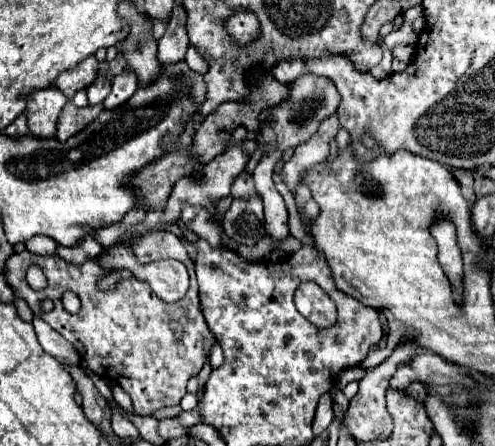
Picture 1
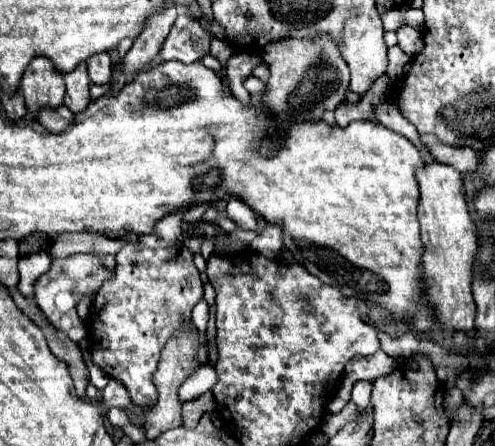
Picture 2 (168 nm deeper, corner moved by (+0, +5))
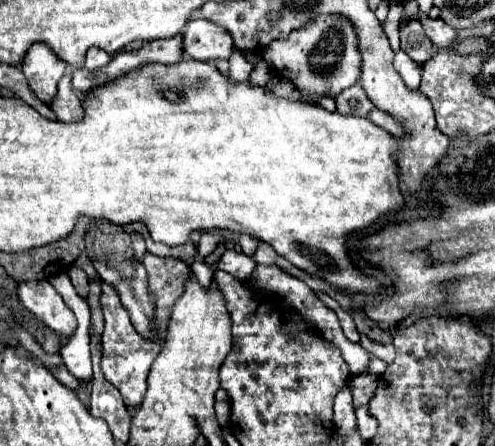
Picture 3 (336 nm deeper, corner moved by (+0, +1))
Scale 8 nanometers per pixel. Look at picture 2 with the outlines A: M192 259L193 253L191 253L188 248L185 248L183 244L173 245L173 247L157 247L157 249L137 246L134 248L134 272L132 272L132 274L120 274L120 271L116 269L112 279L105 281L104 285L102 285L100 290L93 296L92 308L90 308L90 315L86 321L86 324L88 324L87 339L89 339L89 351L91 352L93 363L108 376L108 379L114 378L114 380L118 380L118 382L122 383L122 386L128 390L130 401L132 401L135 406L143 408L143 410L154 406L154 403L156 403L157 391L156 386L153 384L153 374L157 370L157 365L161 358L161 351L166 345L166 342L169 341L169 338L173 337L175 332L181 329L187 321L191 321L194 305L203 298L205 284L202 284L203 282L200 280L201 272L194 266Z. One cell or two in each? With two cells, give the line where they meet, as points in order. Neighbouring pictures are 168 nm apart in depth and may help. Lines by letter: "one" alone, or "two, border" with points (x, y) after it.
A: one

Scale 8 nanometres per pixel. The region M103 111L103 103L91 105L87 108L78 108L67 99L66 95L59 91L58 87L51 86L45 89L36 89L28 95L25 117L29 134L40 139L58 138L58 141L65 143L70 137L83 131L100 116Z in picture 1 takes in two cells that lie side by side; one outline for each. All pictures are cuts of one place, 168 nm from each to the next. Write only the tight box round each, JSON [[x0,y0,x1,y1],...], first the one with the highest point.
[[25,86,69,139],[56,102,103,143]]

